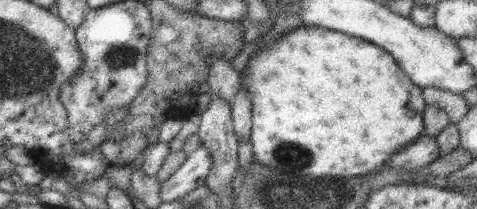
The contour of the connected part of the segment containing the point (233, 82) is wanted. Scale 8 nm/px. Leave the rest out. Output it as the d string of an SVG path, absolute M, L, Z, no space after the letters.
M212 55L211 60L206 79L208 93L230 103L240 85L240 72L233 70L230 62L220 55Z

